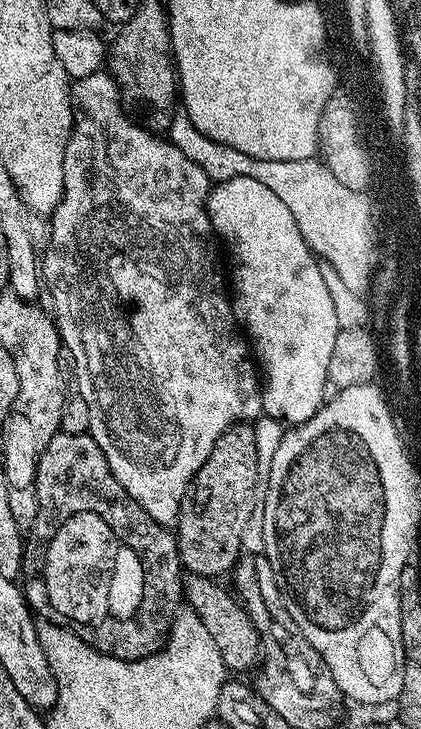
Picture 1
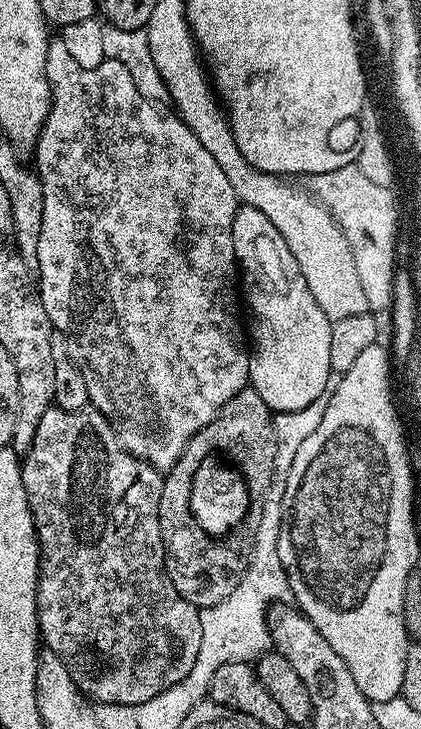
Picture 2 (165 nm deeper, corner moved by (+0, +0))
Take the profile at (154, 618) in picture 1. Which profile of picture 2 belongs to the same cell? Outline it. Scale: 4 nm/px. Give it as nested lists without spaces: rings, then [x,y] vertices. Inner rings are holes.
[[[55,406],[48,408],[46,414],[42,414],[42,422],[38,422],[38,430],[34,430],[34,442],[30,450],[23,453],[20,473],[22,482],[26,486],[26,498],[32,511],[32,521],[36,527],[36,539],[40,542],[39,584],[44,587],[44,592],[36,592],[36,604],[44,604],[48,612],[36,612],[36,617],[40,623],[43,647],[53,652],[70,670],[80,692],[89,697],[92,695],[100,704],[141,704],[154,698],[159,692],[164,692],[170,686],[180,684],[182,678],[190,674],[198,658],[198,646],[202,646],[202,626],[199,611],[189,611],[188,644],[156,644],[156,632],[179,630],[180,608],[185,607],[184,599],[180,597],[178,590],[174,590],[168,572],[164,568],[164,539],[160,529],[160,495],[164,476],[155,468],[151,468],[147,460],[140,460],[137,456],[125,452],[114,439],[108,419],[97,408],[91,406],[73,412],[67,412]]]

